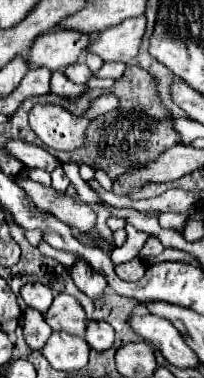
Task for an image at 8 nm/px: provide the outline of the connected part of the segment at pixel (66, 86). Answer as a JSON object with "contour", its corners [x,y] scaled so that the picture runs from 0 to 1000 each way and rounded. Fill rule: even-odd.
{"contour":[[[255,190],[255,212],[245,212],[245,243],[284,249],[284,254],[324,254],[324,259],[373,259],[422,238],[422,228],[382,228],[363,217],[343,217],[304,190]]]}

